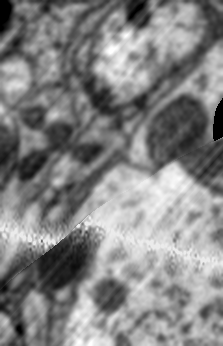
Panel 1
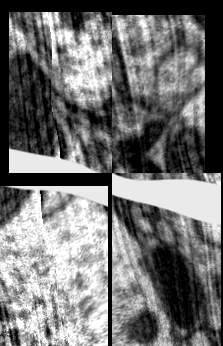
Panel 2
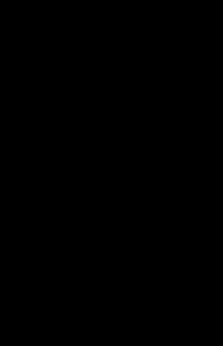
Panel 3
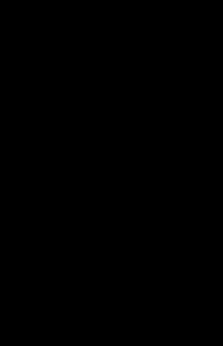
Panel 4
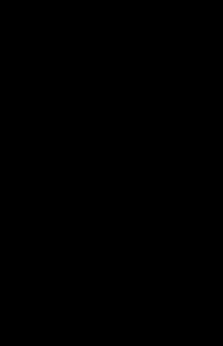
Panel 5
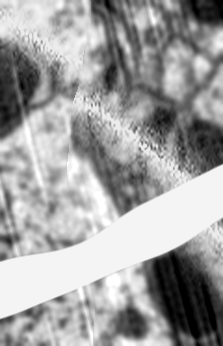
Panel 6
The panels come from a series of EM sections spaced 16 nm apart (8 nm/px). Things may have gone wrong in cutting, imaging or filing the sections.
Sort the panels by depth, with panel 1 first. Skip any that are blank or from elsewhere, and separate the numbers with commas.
1, 2, 6

